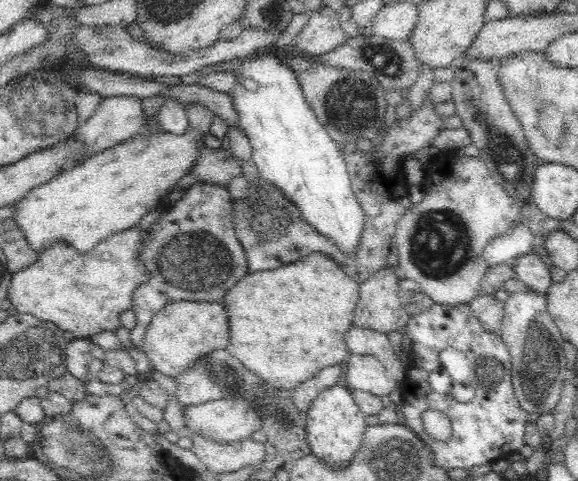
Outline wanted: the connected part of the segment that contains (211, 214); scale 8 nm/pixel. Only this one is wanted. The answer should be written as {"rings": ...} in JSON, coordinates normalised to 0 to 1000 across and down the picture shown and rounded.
{"rings":[[[343,380],[329,387],[318,403],[284,435],[240,516],[240,536],[258,565],[253,586],[235,599],[228,613],[227,644],[235,651],[235,676],[225,688],[225,719],[216,723],[235,755],[240,784],[254,784],[261,761],[246,711],[256,676],[291,628],[339,624],[377,628],[394,603],[431,568],[422,514],[405,478],[405,439],[394,393]]]}

